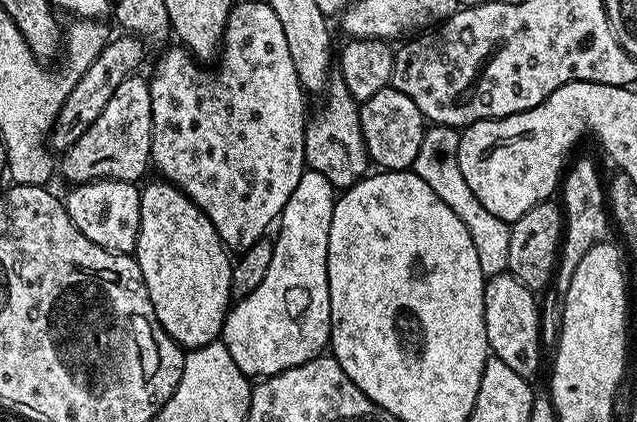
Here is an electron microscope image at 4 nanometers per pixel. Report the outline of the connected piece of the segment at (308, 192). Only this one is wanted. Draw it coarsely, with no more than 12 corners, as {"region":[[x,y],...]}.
{"region":[[315,170],[221,342],[263,379],[323,354],[336,189]]}

